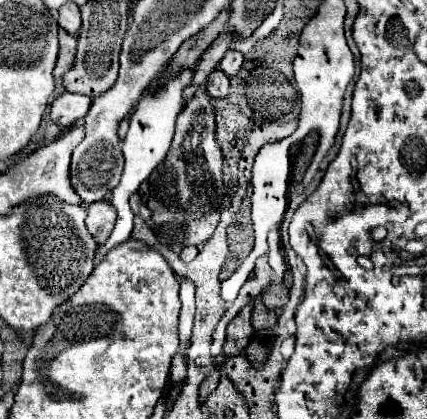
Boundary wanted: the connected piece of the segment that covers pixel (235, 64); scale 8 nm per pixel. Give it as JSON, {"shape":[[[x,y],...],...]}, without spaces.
{"shape":[[[227,51],[223,61],[219,63],[219,69],[231,79],[231,77],[235,77],[239,73],[241,65],[243,65],[243,55],[239,51]]]}

